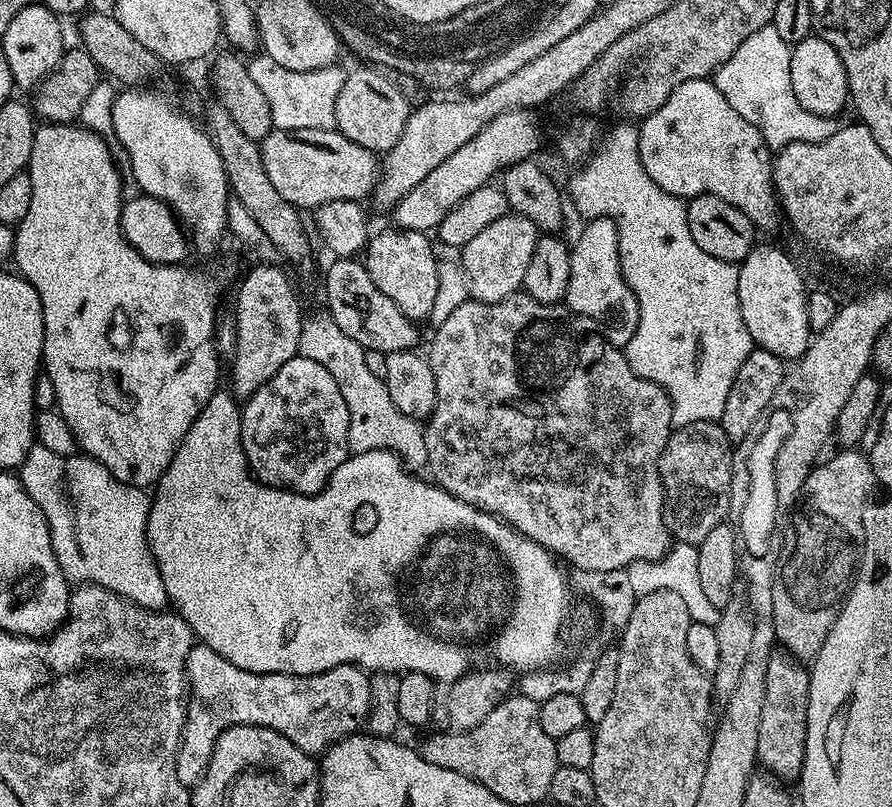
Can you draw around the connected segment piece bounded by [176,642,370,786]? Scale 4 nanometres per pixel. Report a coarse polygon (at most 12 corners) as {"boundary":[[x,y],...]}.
{"boundary":[[193,643],[178,782],[235,724],[323,754],[368,719],[369,673],[251,672]]}

